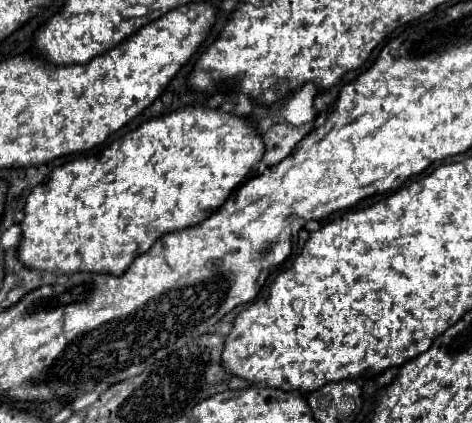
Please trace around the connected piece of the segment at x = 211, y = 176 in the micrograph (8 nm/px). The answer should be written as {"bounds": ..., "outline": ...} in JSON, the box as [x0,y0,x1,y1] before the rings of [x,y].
{"bounds":[18,107,264,275],"outline":[[[186,107],[164,117],[146,121],[136,131],[110,143],[98,157],[78,157],[56,167],[50,177],[32,189],[24,205],[22,239],[18,259],[28,269],[50,273],[100,273],[122,275],[136,255],[142,255],[162,235],[182,231],[204,221],[228,195],[240,187],[252,165],[264,153],[262,137],[244,119],[218,109]]]}

